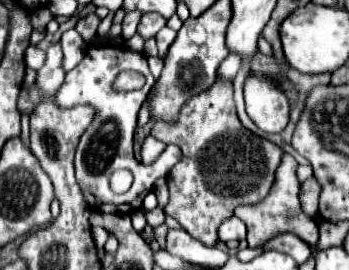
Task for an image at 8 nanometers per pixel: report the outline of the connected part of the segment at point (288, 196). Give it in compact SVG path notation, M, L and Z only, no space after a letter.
M285 154L283 160L281 160L281 166L277 168L275 182L273 182L269 194L261 202L257 202L257 204L245 204L245 206L235 208L235 216L239 216L247 224L249 248L257 248L257 246L261 246L263 242L267 242L269 238L273 238L273 236L277 236L281 232L293 232L293 234L297 234L299 238L303 238L311 246L315 246L315 242L319 240L317 222L301 210L301 202L299 202L301 184L297 180L295 170L297 170L295 158Z

